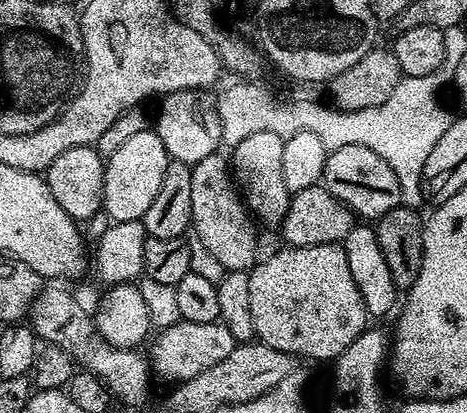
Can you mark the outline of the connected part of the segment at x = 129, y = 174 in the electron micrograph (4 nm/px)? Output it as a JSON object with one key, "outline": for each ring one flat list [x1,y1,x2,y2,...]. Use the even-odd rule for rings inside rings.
{"outline":[[156,130,135,133,115,153,107,156,105,164,105,184,103,185,103,211,110,215,114,224,142,219,147,213,151,201,159,193,159,185,163,185,163,173,167,173,170,157,167,149,163,149,163,141,159,141]]}

